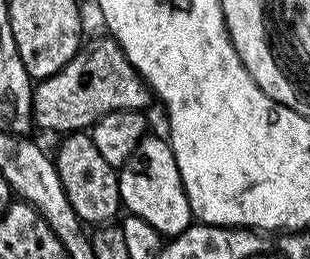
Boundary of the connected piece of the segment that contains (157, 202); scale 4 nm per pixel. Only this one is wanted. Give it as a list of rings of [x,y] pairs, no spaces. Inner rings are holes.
[[[147,135],[135,147],[133,154],[119,169],[119,191],[121,204],[132,216],[147,219],[155,231],[172,239],[180,235],[194,220],[193,212],[175,163],[173,148],[164,136]]]

